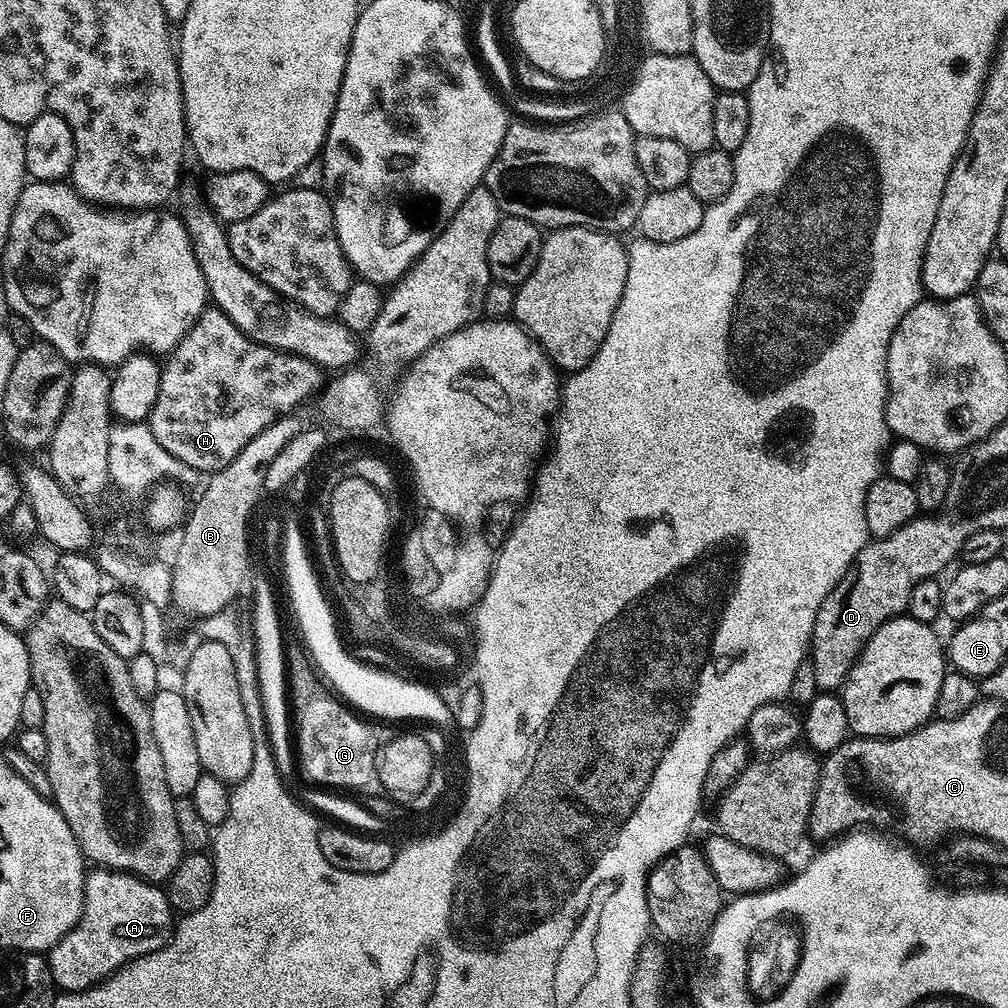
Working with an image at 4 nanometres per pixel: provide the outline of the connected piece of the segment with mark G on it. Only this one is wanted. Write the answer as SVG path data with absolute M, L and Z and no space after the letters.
M299 635L284 636L284 666L286 695L290 701L291 715L294 717L294 744L298 749L298 764L302 772L304 768L305 774L313 780L313 785L327 786L332 790L364 788L368 783L373 783L376 780L376 753L380 751L381 741L376 740L375 730L367 724L369 721L353 711L321 675Z

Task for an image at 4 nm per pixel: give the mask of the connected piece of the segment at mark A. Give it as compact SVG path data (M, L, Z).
M101 867L92 871L87 873L84 882L84 913L80 916L80 921L46 956L49 966L52 967L56 987L64 992L82 992L86 988L103 984L109 976L132 960L149 956L159 948L167 948L174 931L174 909L169 904L167 891L163 887L149 884L139 876L129 876L127 872L114 872Z

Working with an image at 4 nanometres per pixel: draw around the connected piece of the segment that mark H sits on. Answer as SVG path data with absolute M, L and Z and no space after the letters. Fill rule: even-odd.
M215 306L205 309L196 325L165 360L168 361L163 361L160 369L158 398L146 423L163 449L200 474L217 472L234 462L242 446L246 446L254 434L262 434L262 430L280 416L295 413L299 409L296 407L322 384L322 372L317 365L301 356L293 356L291 352L277 352L265 344L255 344L234 326L234 322L230 322L222 309Z

